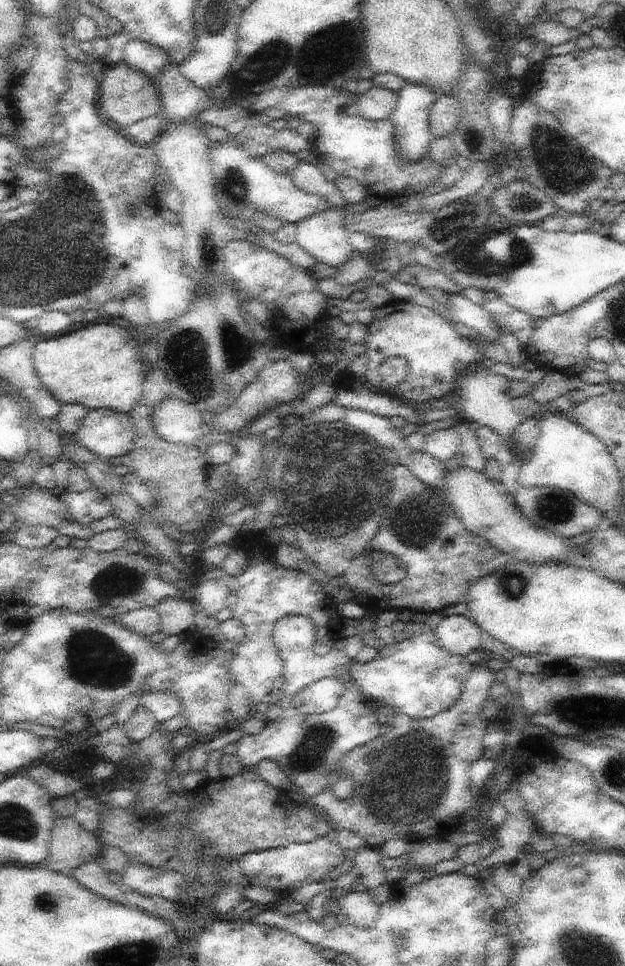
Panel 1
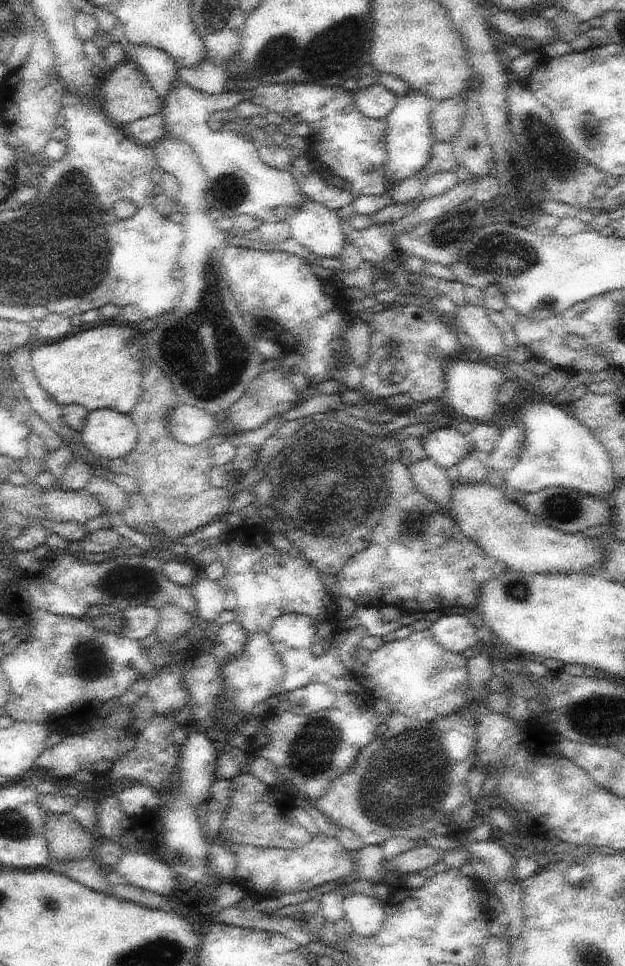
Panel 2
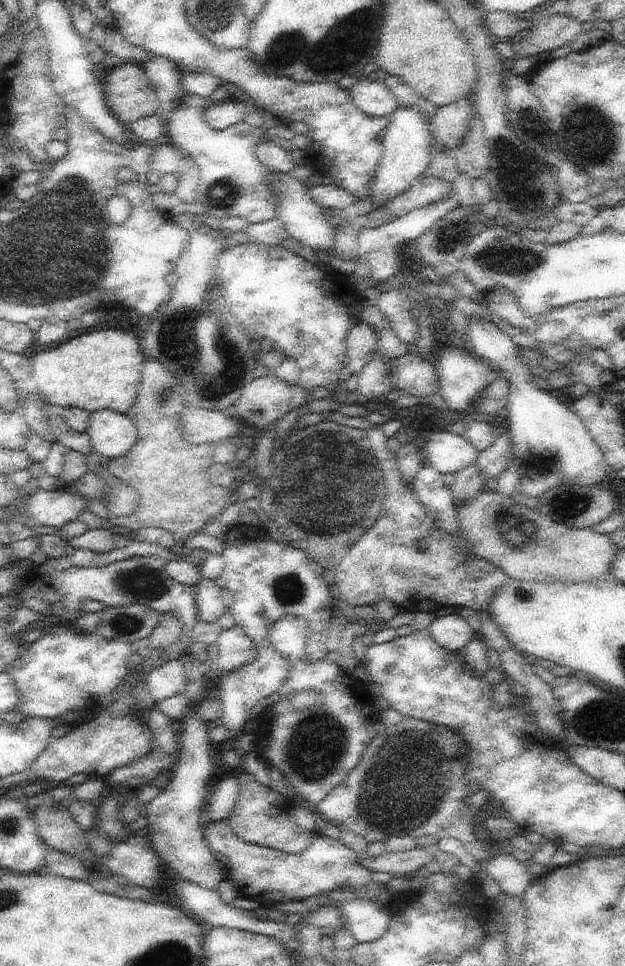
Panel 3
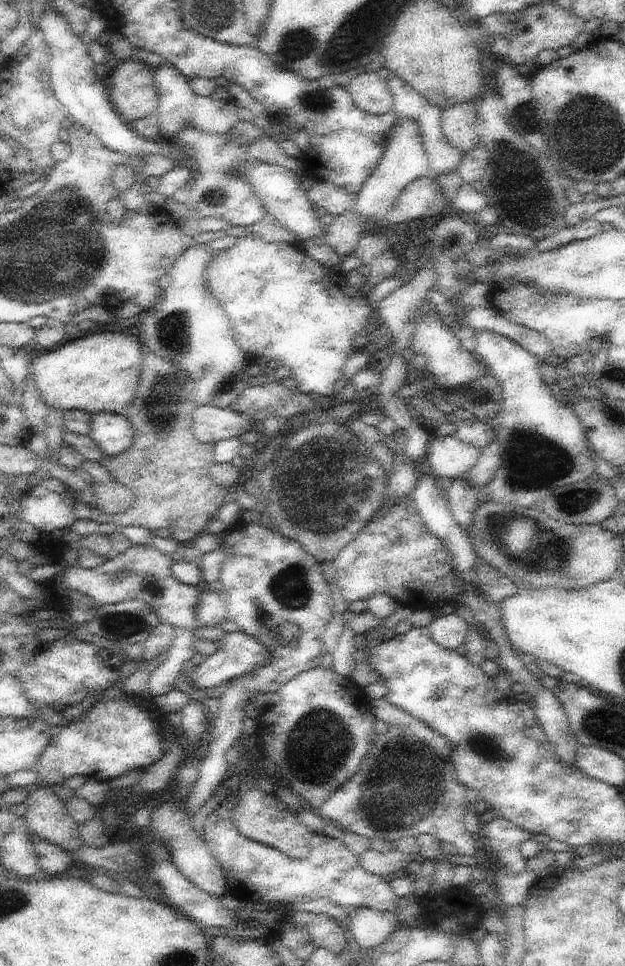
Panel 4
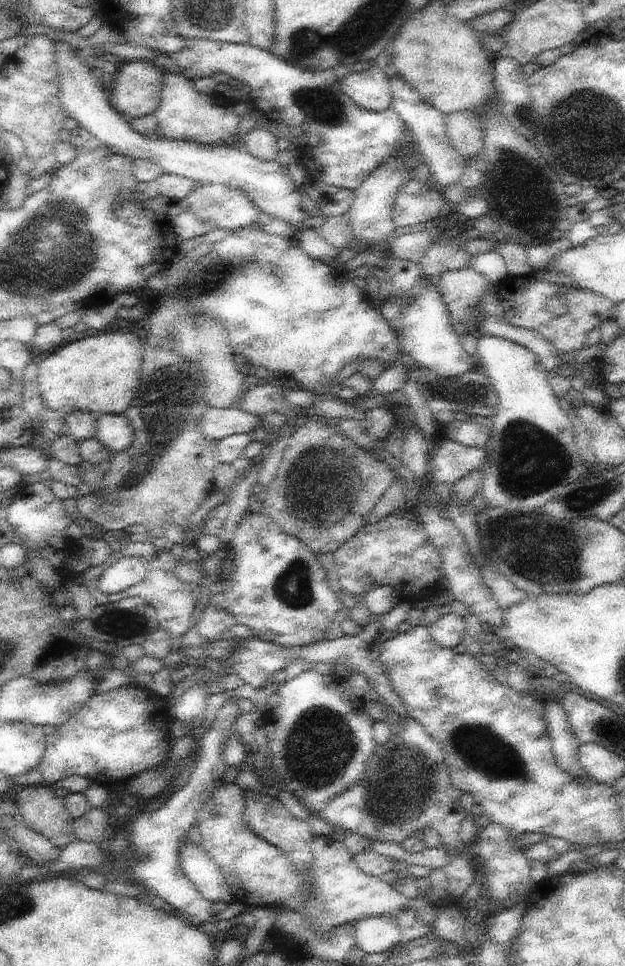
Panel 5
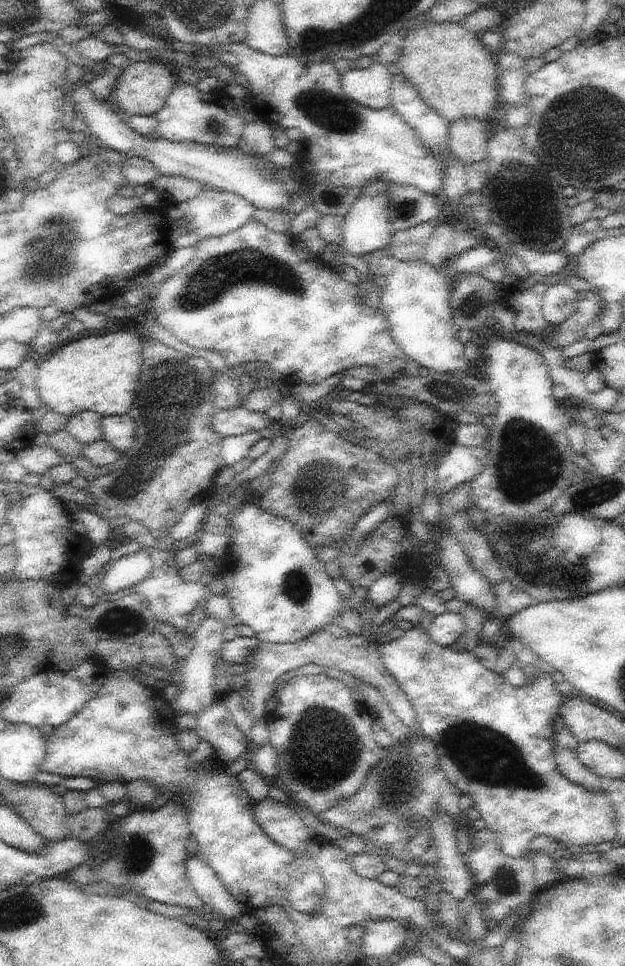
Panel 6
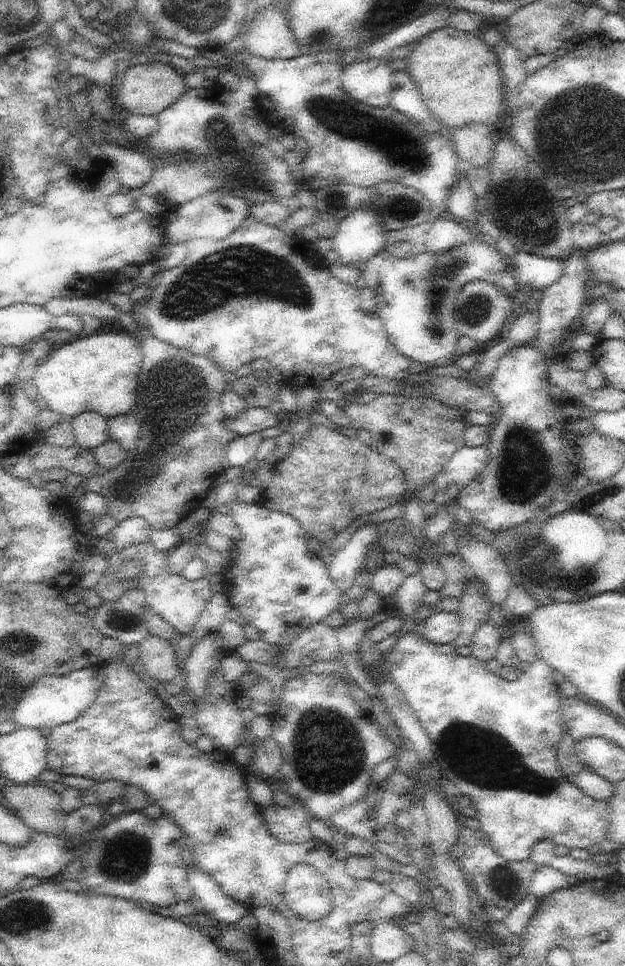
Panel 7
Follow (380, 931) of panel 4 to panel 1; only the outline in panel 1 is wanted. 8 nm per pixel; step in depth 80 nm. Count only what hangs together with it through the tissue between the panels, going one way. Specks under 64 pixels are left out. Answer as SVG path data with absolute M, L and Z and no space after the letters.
M368 891L348 892L342 902L342 919L360 928L368 928L379 919L379 903Z

